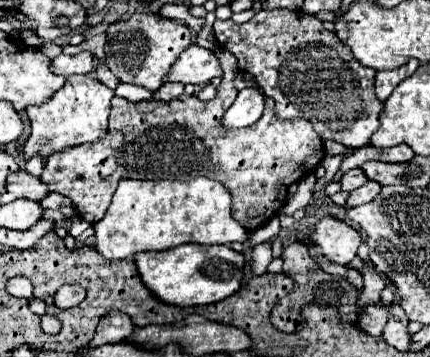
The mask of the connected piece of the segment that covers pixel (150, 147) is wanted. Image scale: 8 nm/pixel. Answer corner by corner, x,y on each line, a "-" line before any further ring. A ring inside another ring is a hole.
219,51
217,53
219,61
223,63
225,75
221,85
217,87
217,95
211,101
199,101
195,95
181,95
181,99
175,99
171,103
163,103
157,99
149,101
139,101
131,103
121,97
113,97
111,101
111,115
109,115
109,131
107,137
83,145
83,147
71,147
63,151
63,155
51,155
47,159
41,181
47,183
49,191
61,193
73,201
75,213
85,219
87,223
97,223
103,219
111,197
117,189
119,179
151,179
151,181
161,181
161,179
181,179
181,181
191,181
193,177
209,177
213,181
219,181
227,187
227,191
233,197
231,203
231,215
235,221
239,221
247,231
255,231
261,225
267,223
267,219
279,215
281,207
287,201
285,189
291,183
297,183
303,179
307,173
315,169
315,165
323,159
323,141
311,127
307,119
279,119
273,111
273,99
267,99
263,117
245,129
225,129
221,125
223,113
231,107
235,101
235,87
233,87
233,77
237,71
237,59
229,51

